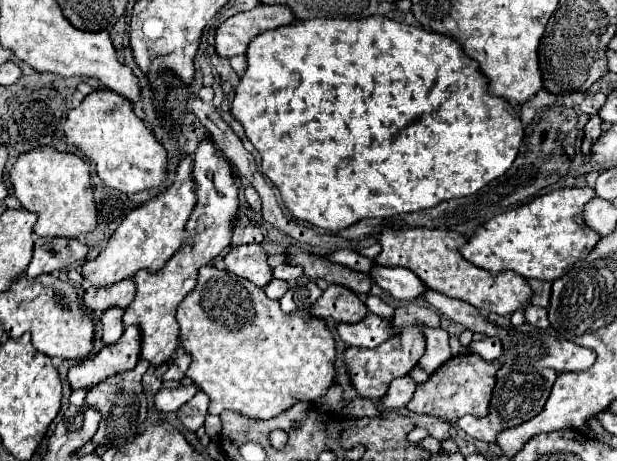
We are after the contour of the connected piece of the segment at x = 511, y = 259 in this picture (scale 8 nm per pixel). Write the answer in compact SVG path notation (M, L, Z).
M589 187L555 189L477 227L459 253L473 265L491 273L511 269L525 279L533 277L541 281L555 281L565 275L569 265L575 265L585 255L589 255L589 251L601 239L581 219L583 205L593 197L595 191Z

